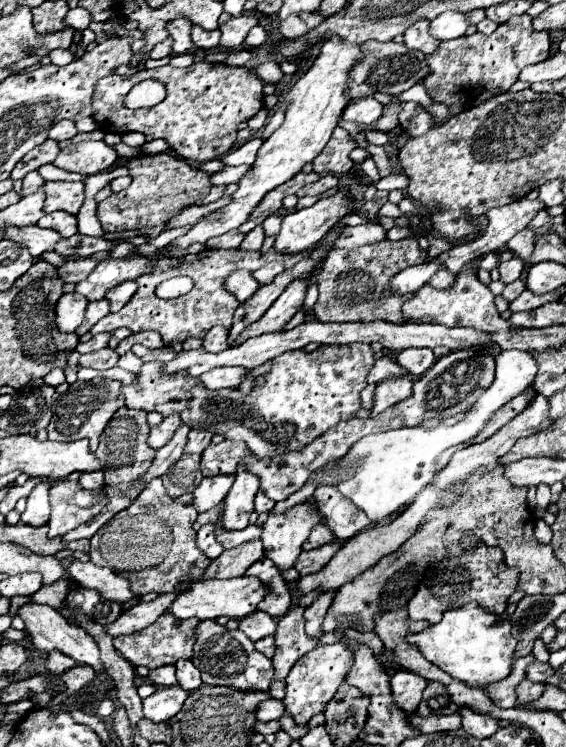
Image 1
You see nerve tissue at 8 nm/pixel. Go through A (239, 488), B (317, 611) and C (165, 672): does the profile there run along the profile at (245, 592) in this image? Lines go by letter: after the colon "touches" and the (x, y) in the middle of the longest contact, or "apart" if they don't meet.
A: apart
B: apart
C: apart

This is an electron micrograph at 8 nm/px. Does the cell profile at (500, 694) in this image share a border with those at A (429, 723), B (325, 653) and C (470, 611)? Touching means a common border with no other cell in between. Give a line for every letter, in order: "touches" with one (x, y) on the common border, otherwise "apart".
A: apart
B: apart
C: touches (504, 677)

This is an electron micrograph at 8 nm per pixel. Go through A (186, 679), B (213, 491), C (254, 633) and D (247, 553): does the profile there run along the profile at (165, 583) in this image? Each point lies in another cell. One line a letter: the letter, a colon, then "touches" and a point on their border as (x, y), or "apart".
A: apart
B: touches (193, 504)
C: apart
D: touches (205, 570)

